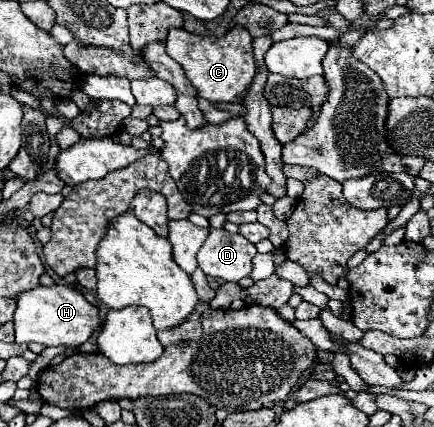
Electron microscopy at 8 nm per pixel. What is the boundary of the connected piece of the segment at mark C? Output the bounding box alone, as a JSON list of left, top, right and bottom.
[164,27,256,103]

